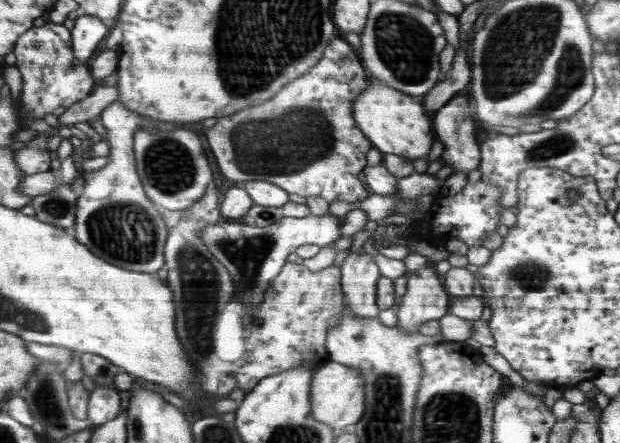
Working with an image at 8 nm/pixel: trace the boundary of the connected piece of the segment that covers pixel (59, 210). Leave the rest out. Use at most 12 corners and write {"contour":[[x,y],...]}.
{"contour":[[69,184],[34,198],[35,217],[72,231],[78,196]]}

